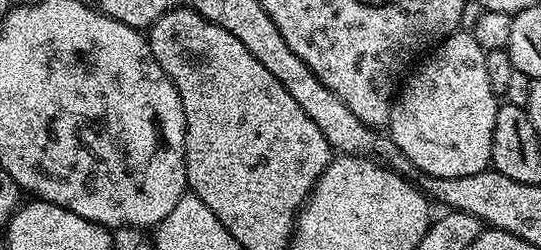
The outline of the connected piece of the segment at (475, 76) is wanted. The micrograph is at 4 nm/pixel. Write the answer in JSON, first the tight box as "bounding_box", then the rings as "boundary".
{"bounding_box":[386,30,498,178],"boundary":[[[457,30],[411,69],[392,101],[386,132],[417,173],[462,178],[491,165],[497,107],[498,97],[490,86],[490,74],[486,74],[484,48],[478,46],[471,31]]]}

